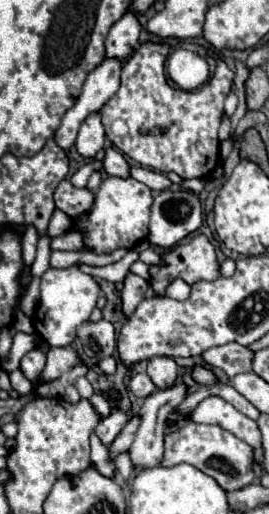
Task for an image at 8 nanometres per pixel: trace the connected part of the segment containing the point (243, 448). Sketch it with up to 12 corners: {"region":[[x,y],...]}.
{"region":[[213,424],[165,436],[159,466],[191,464],[223,490],[253,482],[253,448]]}

